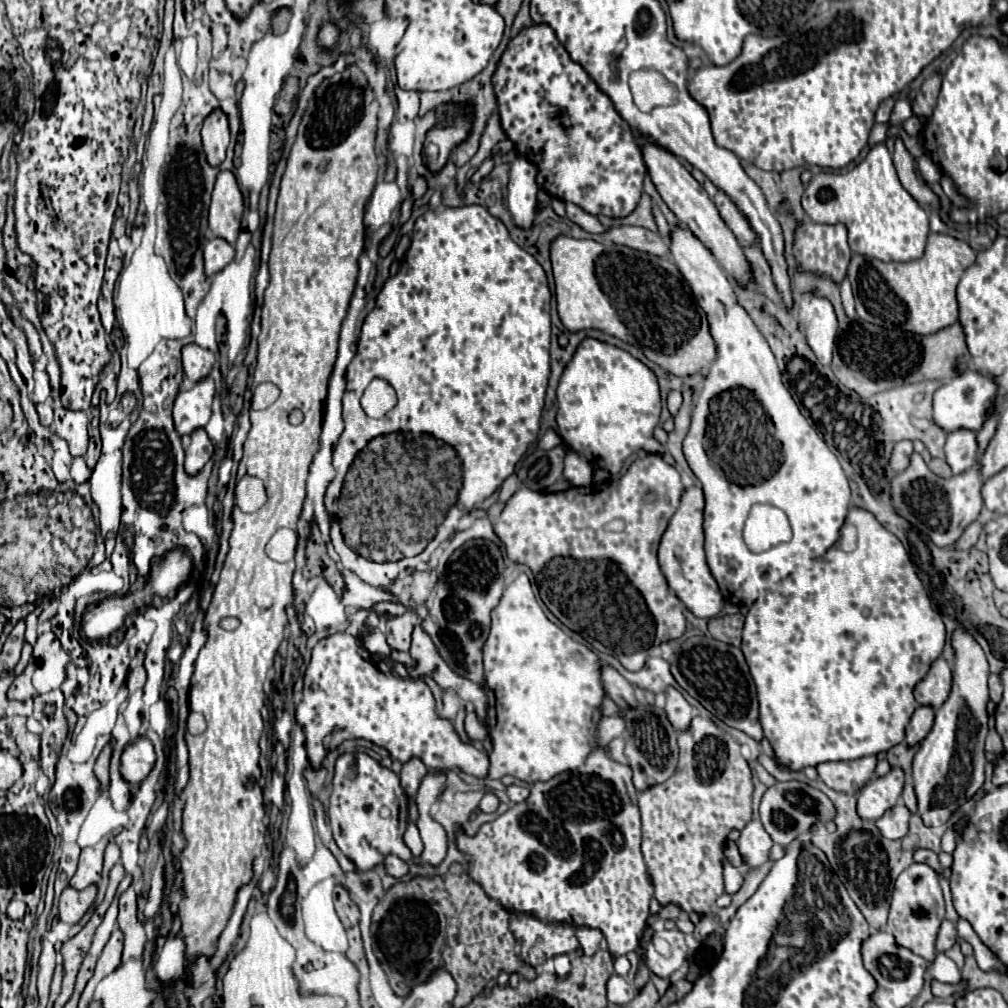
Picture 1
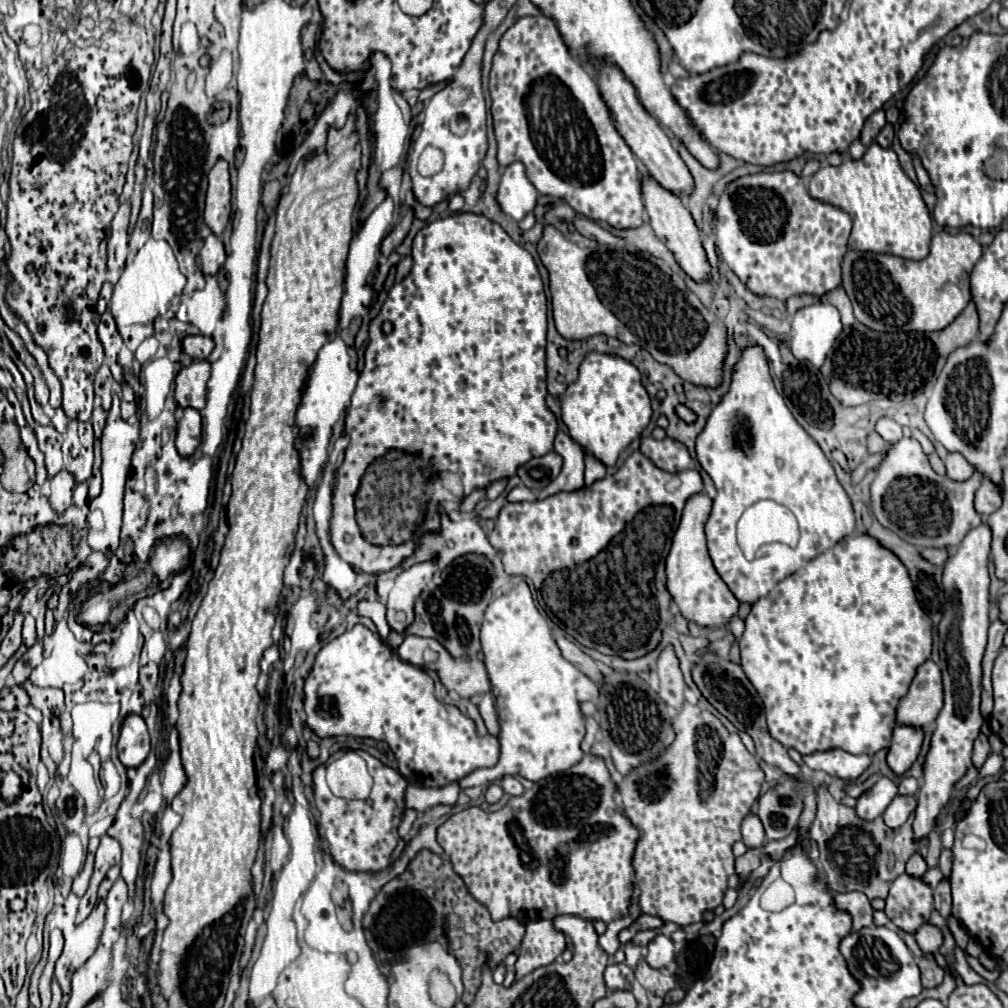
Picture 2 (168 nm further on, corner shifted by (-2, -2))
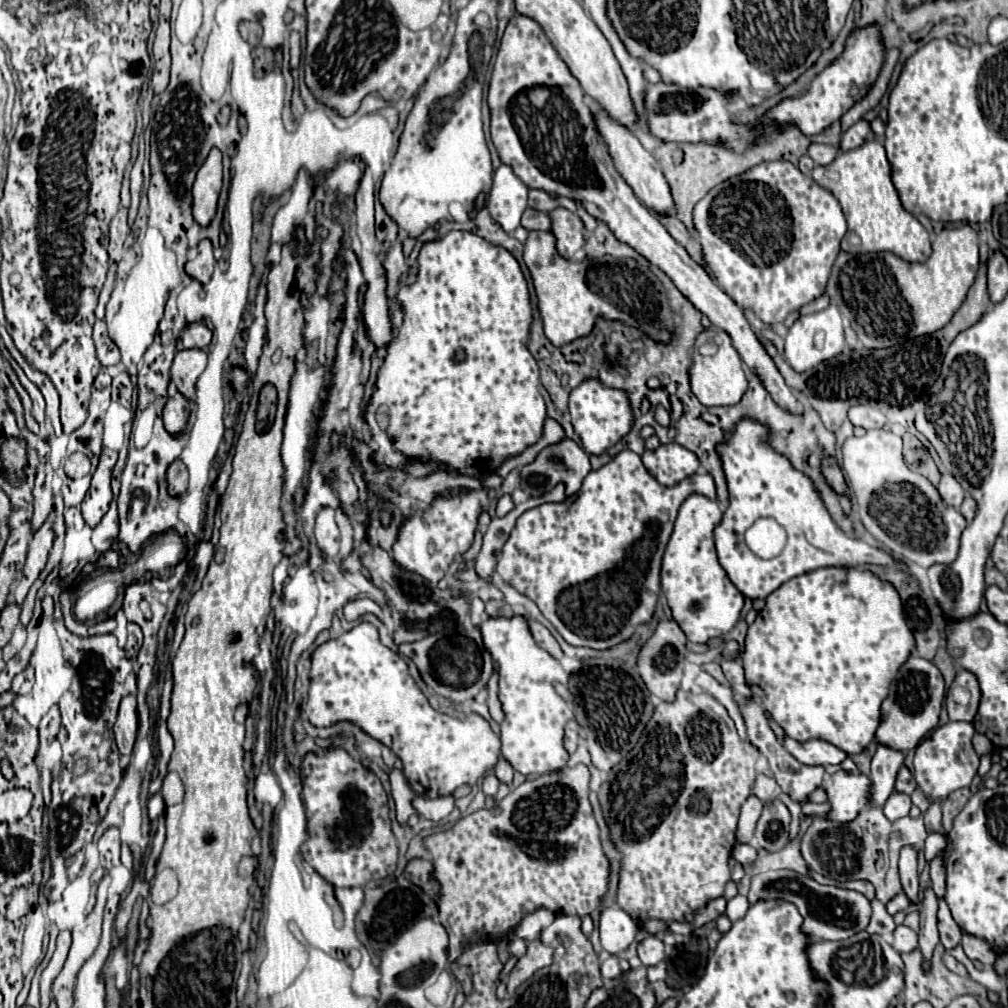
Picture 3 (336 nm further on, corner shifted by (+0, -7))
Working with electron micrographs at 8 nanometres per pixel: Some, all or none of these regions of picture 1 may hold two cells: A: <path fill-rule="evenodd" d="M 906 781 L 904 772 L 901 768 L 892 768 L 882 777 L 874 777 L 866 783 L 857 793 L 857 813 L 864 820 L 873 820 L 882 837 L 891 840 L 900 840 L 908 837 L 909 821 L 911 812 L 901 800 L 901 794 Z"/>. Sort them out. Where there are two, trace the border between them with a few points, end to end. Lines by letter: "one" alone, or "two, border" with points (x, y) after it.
A: two, border (900, 798), (887, 810), (874, 820)

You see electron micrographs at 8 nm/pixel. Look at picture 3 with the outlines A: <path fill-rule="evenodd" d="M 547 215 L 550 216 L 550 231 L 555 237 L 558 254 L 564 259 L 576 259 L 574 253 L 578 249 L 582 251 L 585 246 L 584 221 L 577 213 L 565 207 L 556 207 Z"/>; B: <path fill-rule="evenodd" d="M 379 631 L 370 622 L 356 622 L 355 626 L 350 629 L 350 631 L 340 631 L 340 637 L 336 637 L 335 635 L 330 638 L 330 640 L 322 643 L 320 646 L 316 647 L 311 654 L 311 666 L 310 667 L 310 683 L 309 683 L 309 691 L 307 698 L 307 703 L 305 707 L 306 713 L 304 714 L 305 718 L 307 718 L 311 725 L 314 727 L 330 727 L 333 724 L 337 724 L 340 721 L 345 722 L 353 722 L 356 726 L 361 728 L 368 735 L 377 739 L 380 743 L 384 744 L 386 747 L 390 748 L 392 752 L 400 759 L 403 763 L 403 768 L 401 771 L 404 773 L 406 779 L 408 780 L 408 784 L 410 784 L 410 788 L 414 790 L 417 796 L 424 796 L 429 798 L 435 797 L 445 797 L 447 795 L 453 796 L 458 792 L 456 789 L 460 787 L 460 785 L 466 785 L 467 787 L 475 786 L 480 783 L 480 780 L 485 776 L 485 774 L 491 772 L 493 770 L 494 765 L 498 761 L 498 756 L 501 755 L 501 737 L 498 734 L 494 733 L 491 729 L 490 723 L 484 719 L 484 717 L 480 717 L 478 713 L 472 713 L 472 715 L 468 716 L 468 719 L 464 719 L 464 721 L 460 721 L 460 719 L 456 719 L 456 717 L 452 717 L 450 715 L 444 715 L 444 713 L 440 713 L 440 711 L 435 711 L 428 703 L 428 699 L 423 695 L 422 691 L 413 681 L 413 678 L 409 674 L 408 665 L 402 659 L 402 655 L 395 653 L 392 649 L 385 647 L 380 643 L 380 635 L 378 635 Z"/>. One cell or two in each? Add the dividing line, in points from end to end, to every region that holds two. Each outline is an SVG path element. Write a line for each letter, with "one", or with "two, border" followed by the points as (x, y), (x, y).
A: one
B: one

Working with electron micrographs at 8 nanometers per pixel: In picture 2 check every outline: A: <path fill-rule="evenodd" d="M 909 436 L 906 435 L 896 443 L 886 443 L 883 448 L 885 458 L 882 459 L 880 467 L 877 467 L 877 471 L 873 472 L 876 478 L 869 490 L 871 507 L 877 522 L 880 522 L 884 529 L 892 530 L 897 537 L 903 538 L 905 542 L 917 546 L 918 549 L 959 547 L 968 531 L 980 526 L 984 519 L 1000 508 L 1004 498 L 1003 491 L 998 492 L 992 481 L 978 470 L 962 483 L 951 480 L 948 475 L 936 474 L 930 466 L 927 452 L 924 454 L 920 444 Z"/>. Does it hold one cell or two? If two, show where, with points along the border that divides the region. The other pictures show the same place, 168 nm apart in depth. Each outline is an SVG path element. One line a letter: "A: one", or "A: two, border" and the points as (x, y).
A: two, border (985, 477), (976, 488), (972, 499), (973, 507), (985, 518)

